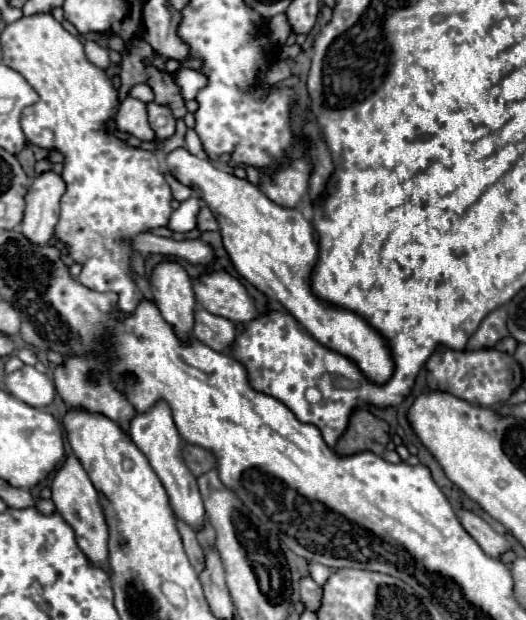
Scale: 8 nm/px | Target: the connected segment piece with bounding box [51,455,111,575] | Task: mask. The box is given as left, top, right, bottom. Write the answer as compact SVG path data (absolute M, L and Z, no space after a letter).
M73 455L67 457L65 463L57 469L53 483L51 483L51 493L53 493L53 503L57 507L57 513L75 529L77 545L85 553L89 563L111 575L111 567L107 561L107 553L109 553L109 549L107 549L107 541L109 541L107 521L105 521L103 509L99 505L99 495L97 495L93 483L89 481L89 477L77 457L73 457Z

